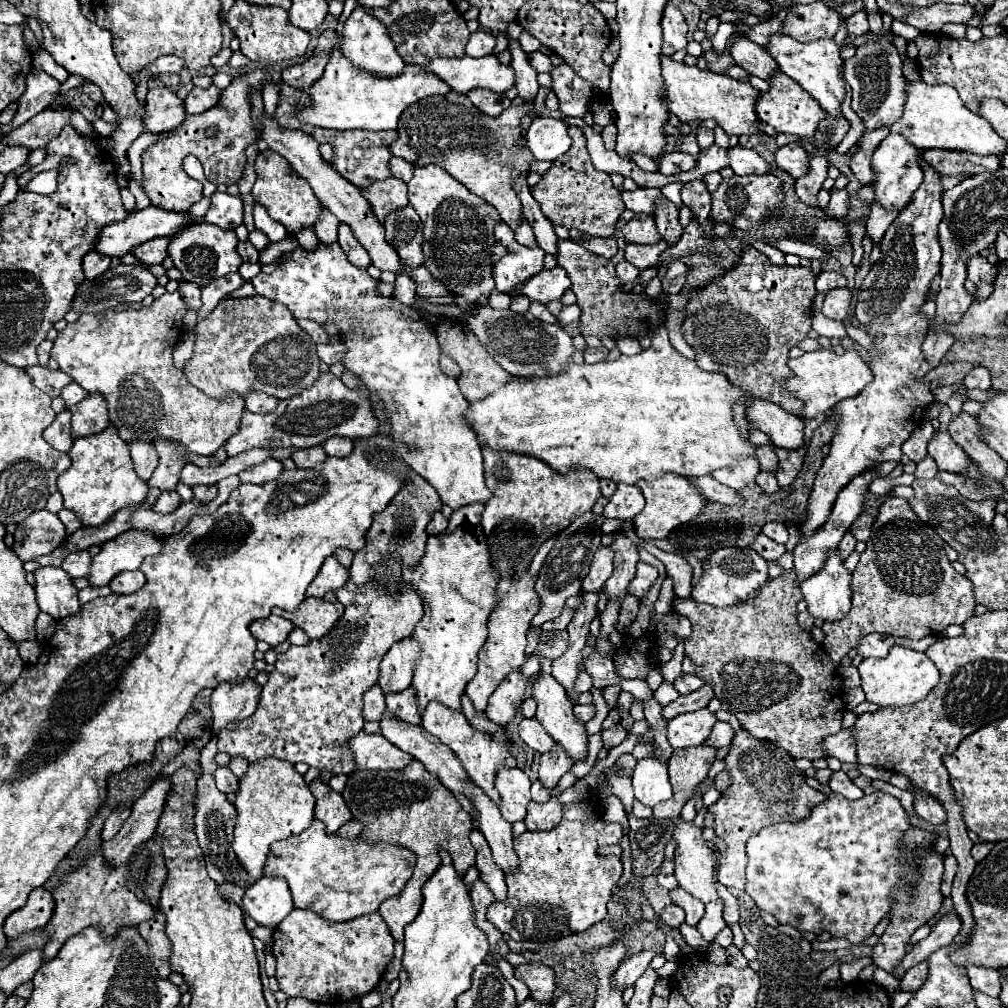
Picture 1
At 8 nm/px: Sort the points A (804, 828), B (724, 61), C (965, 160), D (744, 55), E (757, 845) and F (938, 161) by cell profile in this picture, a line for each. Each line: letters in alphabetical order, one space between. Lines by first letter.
A E
B
C F
D

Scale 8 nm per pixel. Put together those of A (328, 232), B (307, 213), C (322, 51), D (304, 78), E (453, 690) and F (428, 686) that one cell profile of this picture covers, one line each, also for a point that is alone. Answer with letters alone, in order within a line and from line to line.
A
B
C D
E F

